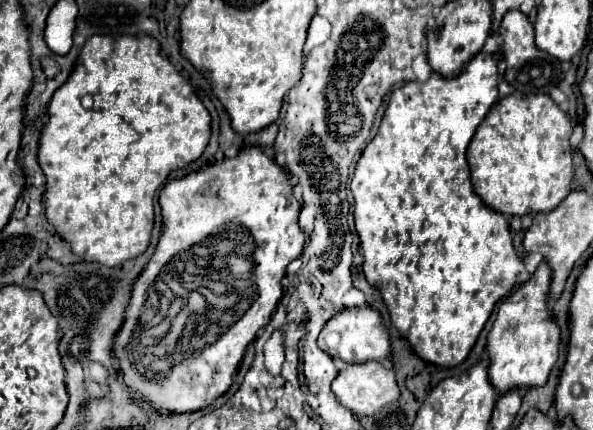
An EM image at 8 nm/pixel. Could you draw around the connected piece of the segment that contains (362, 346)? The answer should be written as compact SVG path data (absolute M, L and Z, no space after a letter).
M370 306L344 308L326 322L326 326L322 328L318 336L318 346L330 356L338 356L340 360L348 364L356 364L356 362L388 358L390 356L390 334L382 326L382 318L378 310Z

